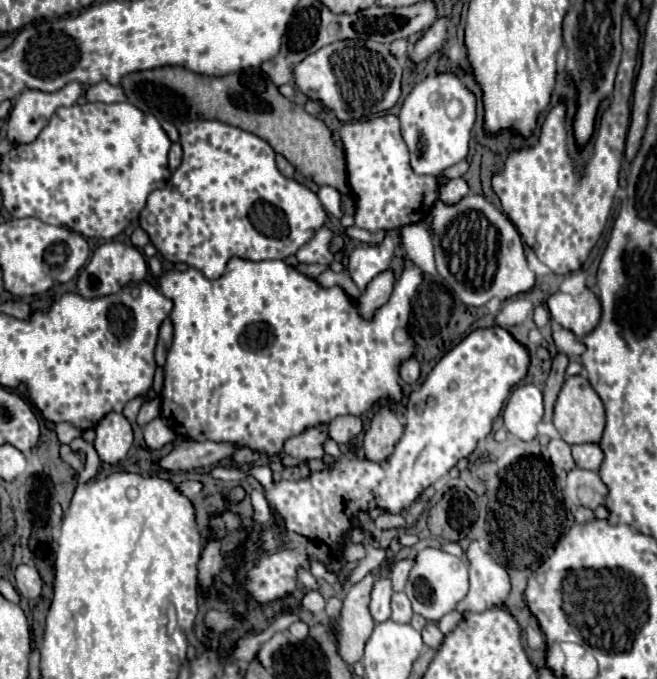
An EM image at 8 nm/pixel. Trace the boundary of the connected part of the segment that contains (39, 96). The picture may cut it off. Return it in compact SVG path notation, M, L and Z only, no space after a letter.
M80 83L66 85L56 93L40 93L32 89L24 91L10 113L8 139L14 145L32 143L38 137L40 129L48 125L52 113L58 107L72 107L80 95L82 95Z

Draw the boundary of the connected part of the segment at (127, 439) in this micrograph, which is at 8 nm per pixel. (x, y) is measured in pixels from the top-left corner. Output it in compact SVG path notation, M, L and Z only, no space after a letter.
M108 413L96 425L94 447L104 463L117 464L132 447L132 427L122 413Z

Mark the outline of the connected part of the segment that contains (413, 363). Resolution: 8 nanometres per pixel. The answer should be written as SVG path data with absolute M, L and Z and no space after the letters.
M414 357L402 361L402 365L400 365L400 377L406 383L410 383L410 385L420 377L420 365L418 365L418 361Z

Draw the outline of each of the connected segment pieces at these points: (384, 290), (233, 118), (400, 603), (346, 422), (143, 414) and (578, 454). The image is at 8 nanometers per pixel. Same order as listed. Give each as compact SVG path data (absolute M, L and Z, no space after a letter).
M380 273L380 277L372 279L372 285L358 297L358 311L360 317L366 321L372 321L374 313L390 299L394 287L394 273Z
M160 67L140 73L130 73L122 81L128 101L136 107L150 105L170 123L218 119L222 123L250 131L272 145L272 149L284 155L304 177L314 179L316 185L330 185L342 195L350 195L346 179L344 151L334 143L332 131L324 121L304 113L300 105L286 99L270 77L260 69L244 69L226 77L208 77L192 73L184 67Z
M394 593L392 595L392 621L410 623L410 619L412 619L412 607L406 593Z
M338 417L330 423L330 437L338 445L348 445L362 431L360 417Z
M152 397L152 401L146 401L146 403L142 405L136 423L138 423L140 427L144 427L146 423L150 423L150 421L152 421L154 417L158 417L158 415L160 415L160 401L158 401L158 397Z
M594 443L572 445L572 457L580 469L592 469L592 471L598 471L598 467L604 461L604 453L600 445L594 445Z

